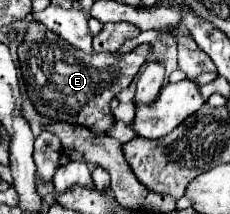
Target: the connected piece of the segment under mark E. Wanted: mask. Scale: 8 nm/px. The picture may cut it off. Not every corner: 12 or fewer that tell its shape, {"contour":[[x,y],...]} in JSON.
{"contour":[[31,22],[17,54],[43,118],[95,134],[151,50],[85,54]]}

